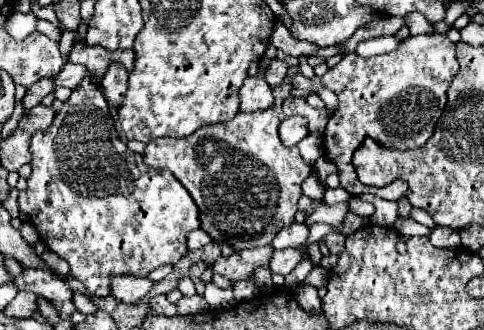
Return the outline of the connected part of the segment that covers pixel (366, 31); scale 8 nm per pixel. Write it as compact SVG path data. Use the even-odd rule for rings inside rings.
M374 17L368 25L356 29L354 35L348 41L344 41L340 47L344 49L344 53L350 53L350 51L354 51L354 47L360 41L374 39L374 37L384 37L384 35L394 35L404 25L406 25L406 21L398 19L398 17Z

